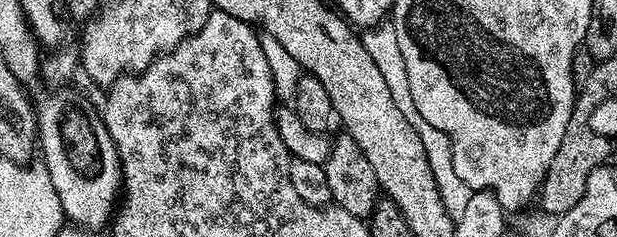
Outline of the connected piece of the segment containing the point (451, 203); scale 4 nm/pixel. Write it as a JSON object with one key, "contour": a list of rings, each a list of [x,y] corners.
{"contour":[[[378,25],[364,32],[365,48],[371,53],[371,61],[379,65],[379,73],[383,73],[383,81],[387,81],[387,89],[391,89],[391,97],[395,97],[395,105],[399,105],[399,113],[411,121],[415,133],[419,133],[419,141],[423,141],[423,149],[427,149],[427,161],[431,161],[431,173],[435,173],[435,185],[439,185],[439,197],[451,218],[457,220],[471,201],[473,192],[455,173],[455,161],[451,157],[449,139],[435,125],[427,125],[423,121],[419,109],[415,109],[415,101],[411,101],[411,85],[407,85],[407,65],[403,65],[403,53],[399,50],[399,41],[395,41],[392,26]]]}

